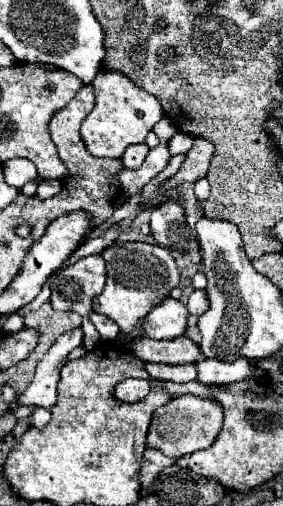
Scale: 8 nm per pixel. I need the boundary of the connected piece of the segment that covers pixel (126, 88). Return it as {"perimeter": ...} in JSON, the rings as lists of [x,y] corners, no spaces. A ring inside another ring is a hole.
{"perimeter":[[[99,70],[91,86],[95,88],[97,102],[91,114],[81,124],[81,136],[93,156],[121,158],[127,146],[145,142],[145,136],[151,132],[153,124],[165,116],[165,110],[161,108],[157,98],[147,94],[143,88],[137,88],[133,82],[129,82],[127,76],[119,72]]]}

